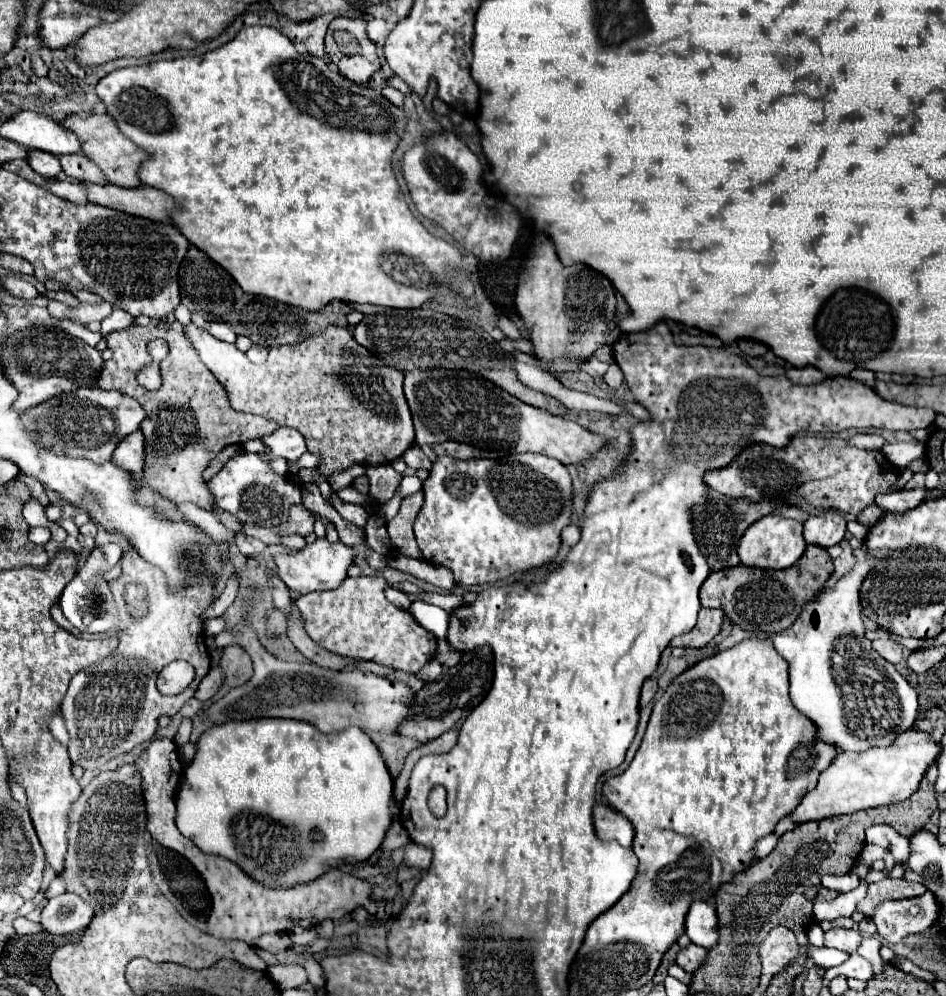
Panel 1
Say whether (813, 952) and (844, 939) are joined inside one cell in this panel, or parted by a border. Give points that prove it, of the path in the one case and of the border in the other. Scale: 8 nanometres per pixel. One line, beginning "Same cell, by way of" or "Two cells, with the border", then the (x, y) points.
Two cells, with the border (823, 945), (828, 948), (835, 948), (836, 950), (847, 952), (849, 955)

